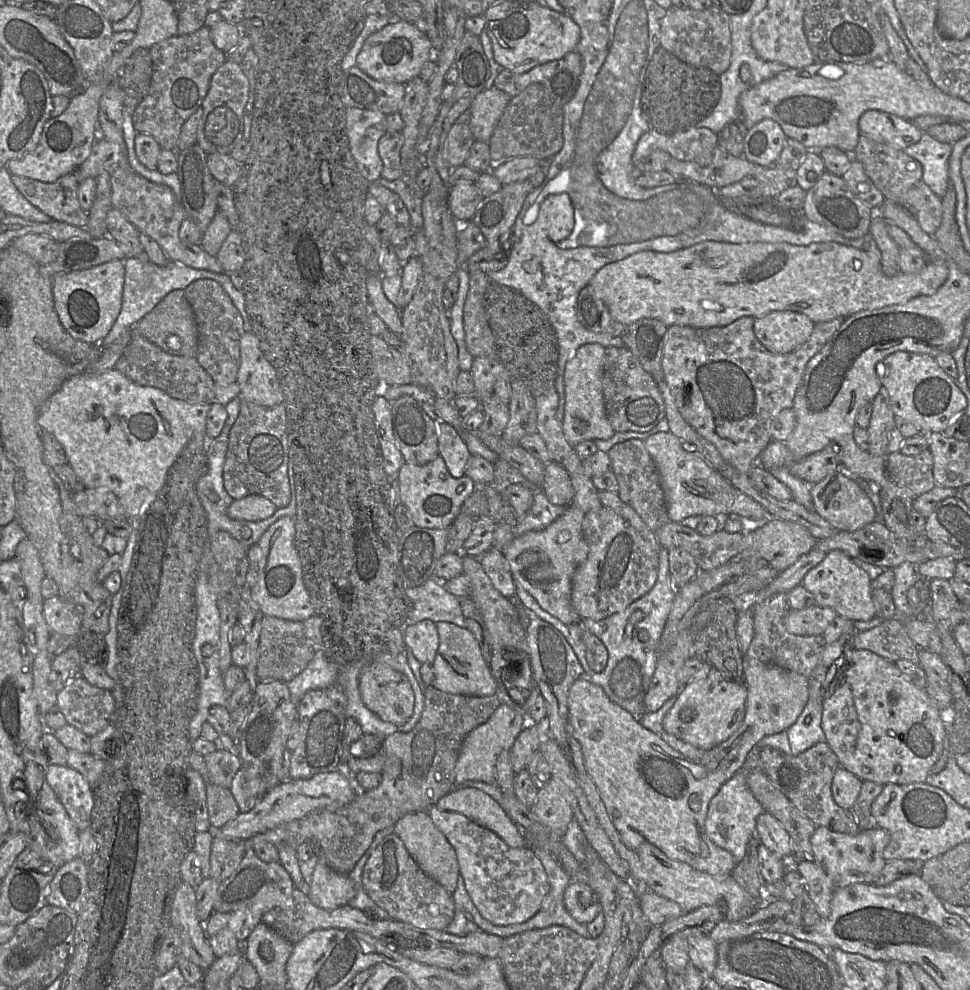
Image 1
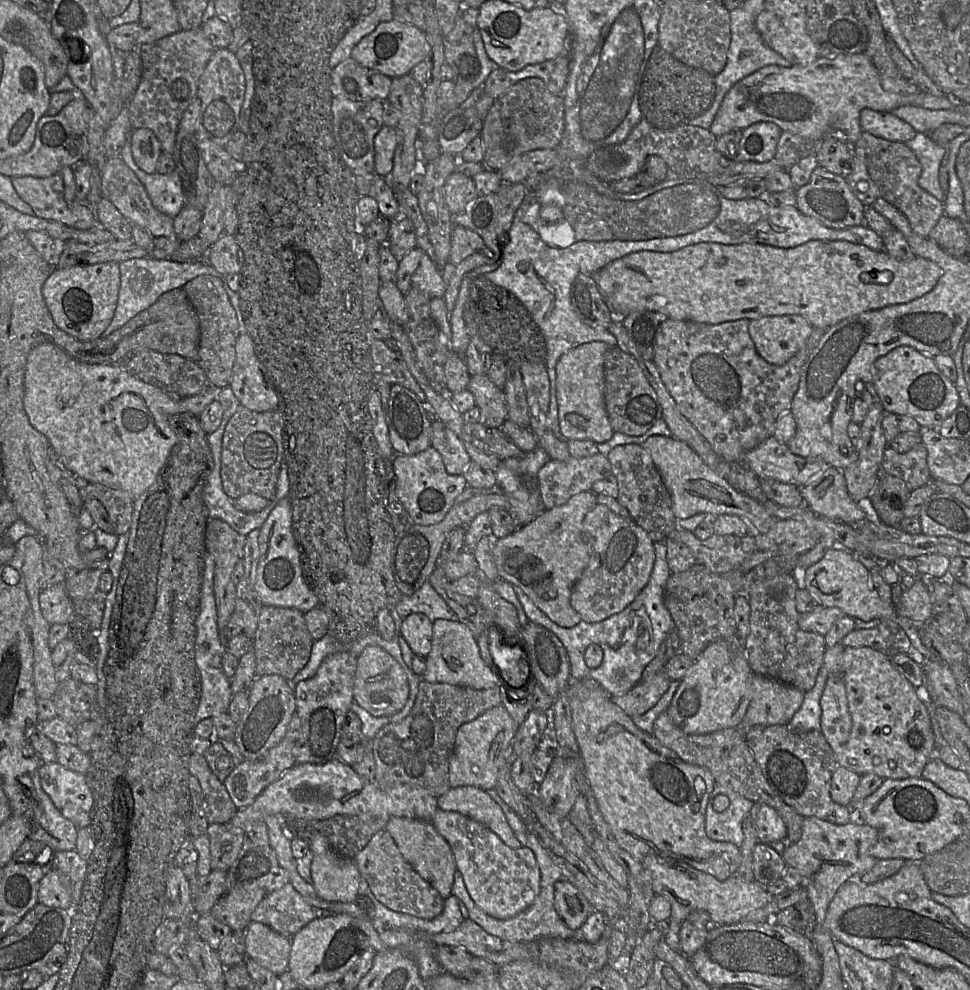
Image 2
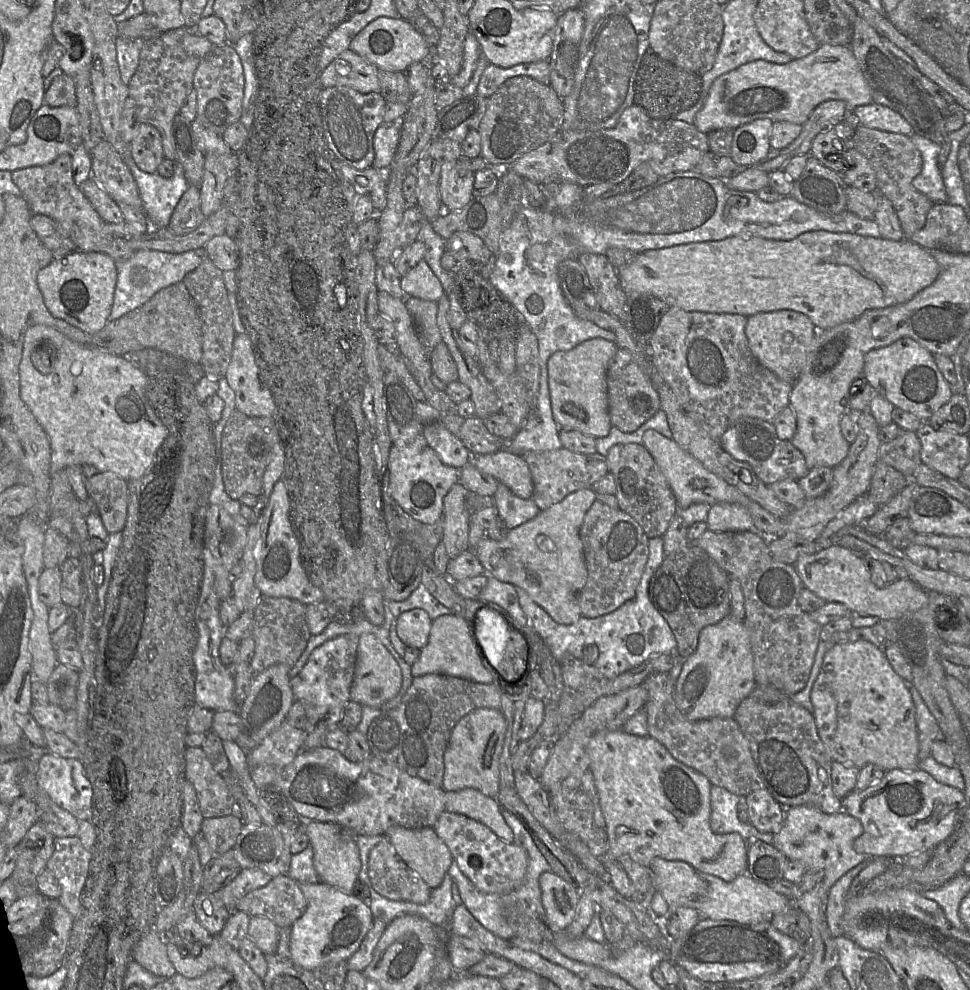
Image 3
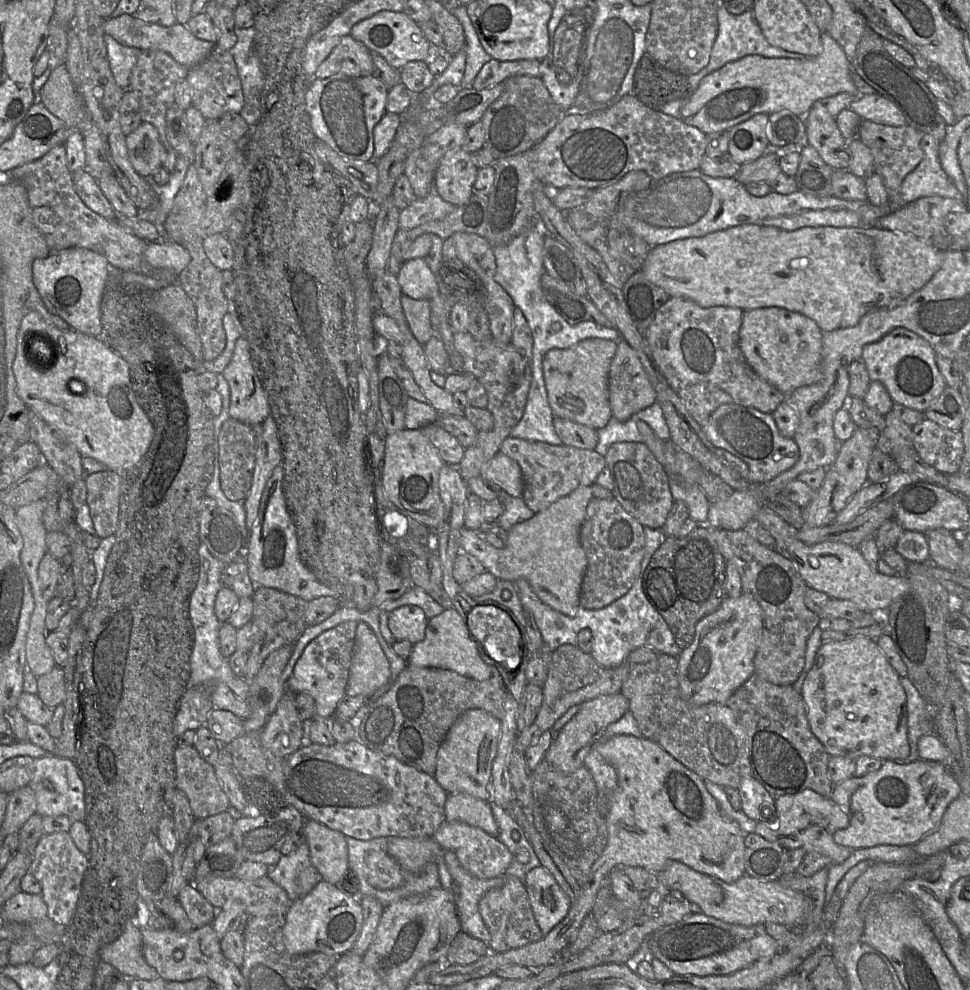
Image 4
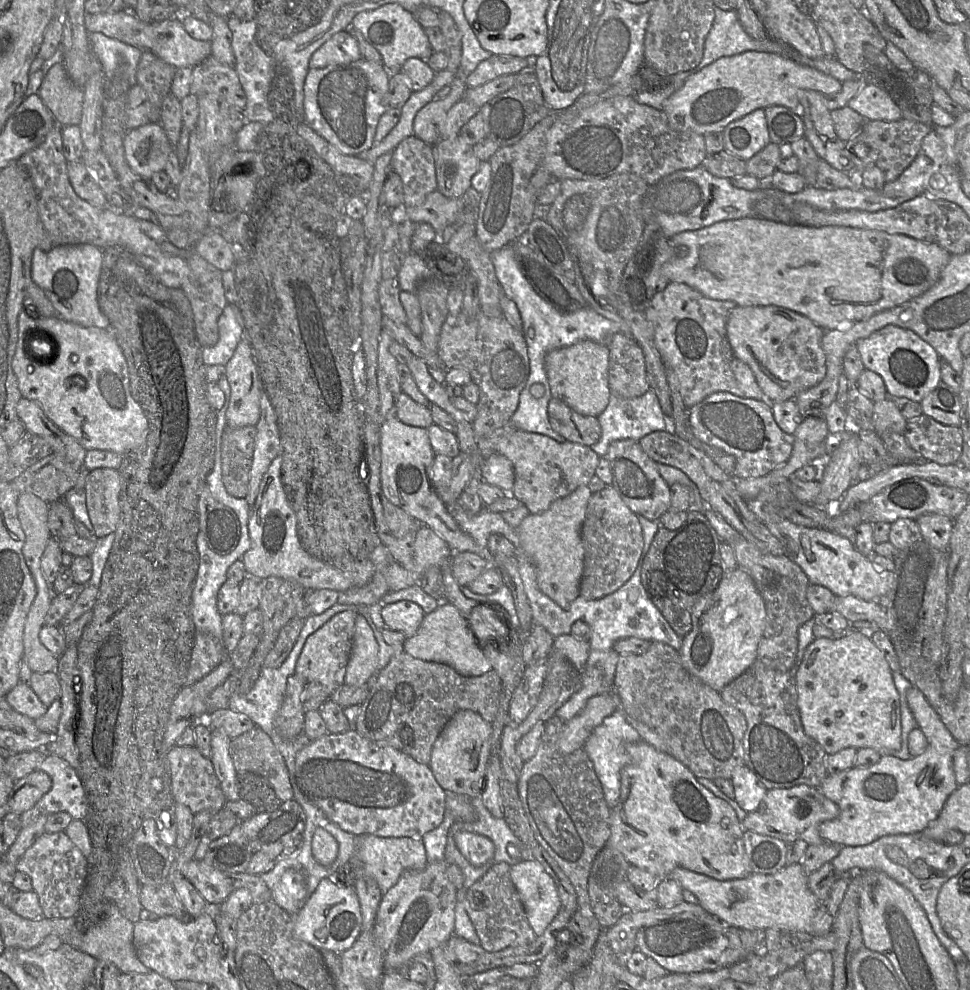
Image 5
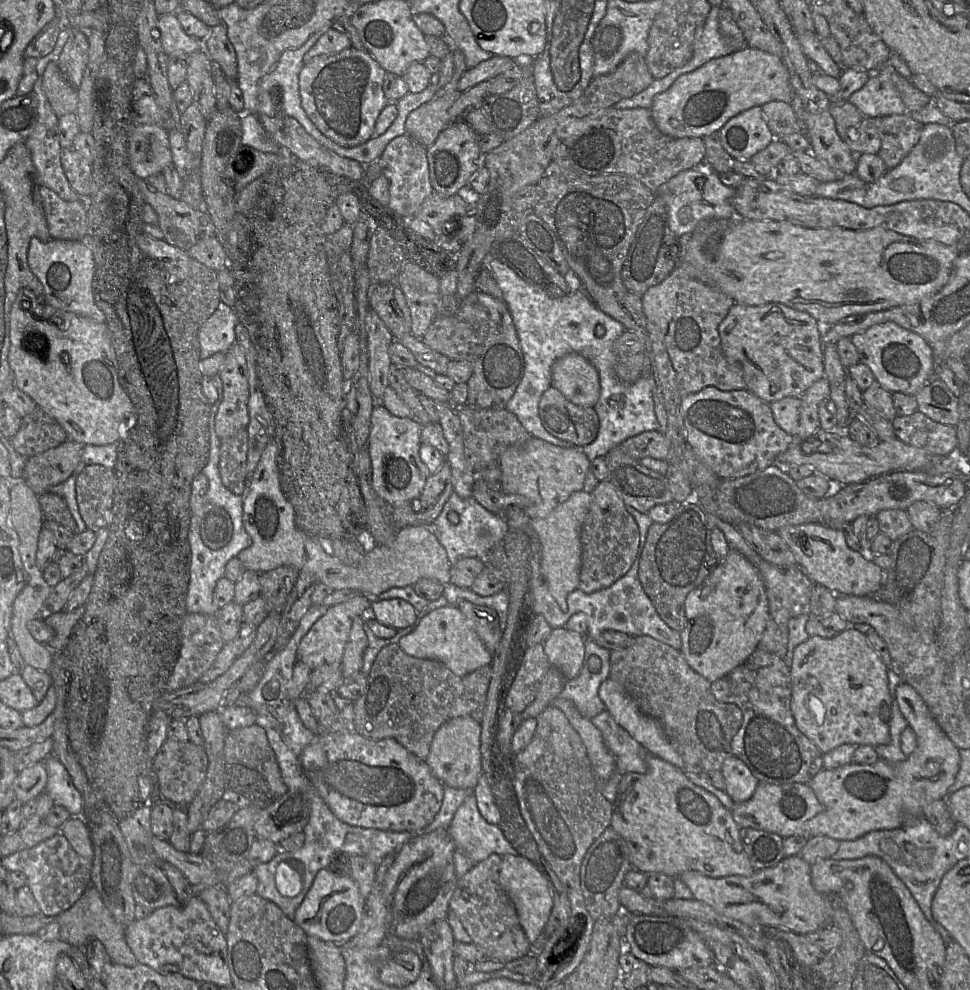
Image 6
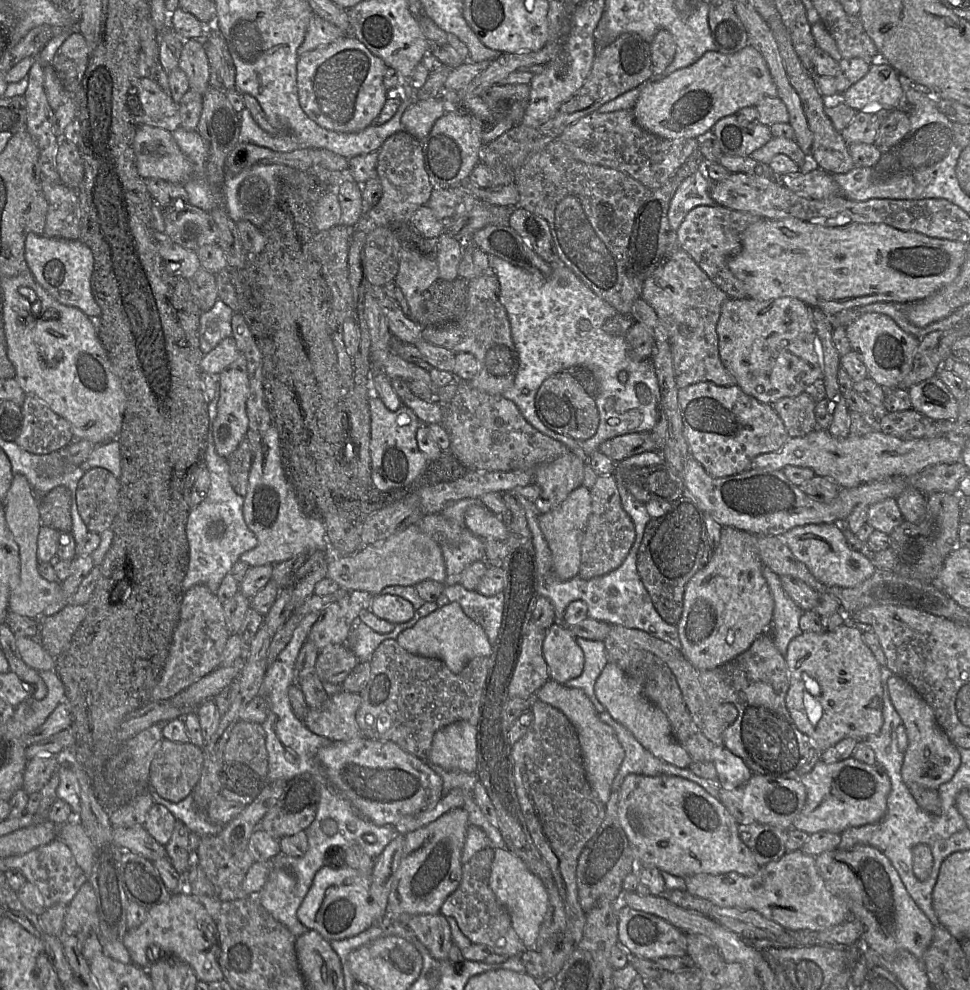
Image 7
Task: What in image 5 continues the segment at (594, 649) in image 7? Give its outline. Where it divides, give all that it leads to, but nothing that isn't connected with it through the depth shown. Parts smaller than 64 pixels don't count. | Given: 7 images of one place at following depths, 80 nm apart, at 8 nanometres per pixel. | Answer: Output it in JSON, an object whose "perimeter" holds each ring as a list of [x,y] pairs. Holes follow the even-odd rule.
{"perimeter":[[[613,649],[590,650],[585,666],[581,669],[581,687],[557,711],[563,721],[576,716],[593,696],[614,692],[614,677],[620,655]]]}

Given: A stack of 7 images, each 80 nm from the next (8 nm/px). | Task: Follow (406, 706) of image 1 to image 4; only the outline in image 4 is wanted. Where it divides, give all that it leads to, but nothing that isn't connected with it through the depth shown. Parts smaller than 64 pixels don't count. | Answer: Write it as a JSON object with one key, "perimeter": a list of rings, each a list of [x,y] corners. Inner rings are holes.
{"perimeter":[[[357,622],[346,695],[372,697],[392,682],[389,662],[371,628]]]}

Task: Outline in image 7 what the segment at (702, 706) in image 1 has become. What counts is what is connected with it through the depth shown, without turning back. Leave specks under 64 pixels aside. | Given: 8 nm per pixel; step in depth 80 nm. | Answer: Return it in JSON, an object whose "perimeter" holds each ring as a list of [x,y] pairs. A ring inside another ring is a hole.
{"perimeter":[[[723,527],[720,541],[709,562],[686,584],[683,611],[677,624],[681,651],[697,670],[714,669],[746,651],[754,640],[772,626],[774,600],[762,573],[757,536],[733,527]]]}

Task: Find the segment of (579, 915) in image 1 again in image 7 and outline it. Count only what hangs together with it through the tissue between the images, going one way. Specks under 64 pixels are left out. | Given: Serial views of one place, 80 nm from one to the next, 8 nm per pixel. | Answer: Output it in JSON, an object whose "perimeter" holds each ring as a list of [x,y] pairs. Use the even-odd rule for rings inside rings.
{"perimeter":[[[494,849],[489,885],[497,899],[505,906],[510,914],[512,926],[526,949],[535,949],[541,925],[548,910],[549,894],[543,881],[533,874],[521,858],[507,849]]]}

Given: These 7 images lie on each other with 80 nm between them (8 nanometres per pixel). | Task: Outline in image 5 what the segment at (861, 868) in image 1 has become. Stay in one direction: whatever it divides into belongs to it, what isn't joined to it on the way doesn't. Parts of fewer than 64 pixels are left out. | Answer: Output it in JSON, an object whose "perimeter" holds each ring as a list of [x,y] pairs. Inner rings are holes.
{"perimeter":[[[801,784],[787,789],[767,790],[760,808],[747,813],[741,825],[745,830],[777,838],[786,844],[803,840],[808,845],[817,845],[824,842],[819,834],[819,825],[838,815],[838,806],[819,789]]]}

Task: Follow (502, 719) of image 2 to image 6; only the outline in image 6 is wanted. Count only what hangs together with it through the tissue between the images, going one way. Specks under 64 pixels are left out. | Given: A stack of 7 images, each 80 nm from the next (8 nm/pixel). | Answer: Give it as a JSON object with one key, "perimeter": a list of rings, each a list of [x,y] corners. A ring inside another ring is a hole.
{"perimeter":[[[469,716],[452,718],[435,732],[426,763],[443,785],[474,790],[482,775],[480,736],[480,723]]]}

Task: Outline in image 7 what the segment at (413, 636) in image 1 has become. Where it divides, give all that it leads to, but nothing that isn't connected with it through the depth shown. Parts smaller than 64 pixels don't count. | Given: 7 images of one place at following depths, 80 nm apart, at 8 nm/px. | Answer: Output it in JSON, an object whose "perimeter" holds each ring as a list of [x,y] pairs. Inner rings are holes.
{"perimeter":[[[391,594],[373,595],[368,610],[392,624],[410,620],[415,611],[408,600]]]}

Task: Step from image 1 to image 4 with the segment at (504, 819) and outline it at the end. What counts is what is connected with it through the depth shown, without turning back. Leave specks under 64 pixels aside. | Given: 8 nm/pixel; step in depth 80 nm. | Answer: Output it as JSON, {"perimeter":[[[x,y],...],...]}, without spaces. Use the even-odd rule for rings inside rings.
{"perimeter":[[[450,793],[445,801],[444,812],[446,821],[478,827],[490,836],[498,835],[498,826],[488,801],[467,793]]]}

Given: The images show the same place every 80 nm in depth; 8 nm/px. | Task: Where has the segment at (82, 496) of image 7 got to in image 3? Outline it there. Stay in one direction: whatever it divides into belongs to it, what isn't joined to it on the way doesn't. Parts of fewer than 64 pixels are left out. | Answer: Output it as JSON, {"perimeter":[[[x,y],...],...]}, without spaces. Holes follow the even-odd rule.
{"perimeter":[[[101,472],[86,480],[89,497],[94,501],[97,513],[109,534],[121,533],[127,519],[128,488],[127,482],[111,472]]]}

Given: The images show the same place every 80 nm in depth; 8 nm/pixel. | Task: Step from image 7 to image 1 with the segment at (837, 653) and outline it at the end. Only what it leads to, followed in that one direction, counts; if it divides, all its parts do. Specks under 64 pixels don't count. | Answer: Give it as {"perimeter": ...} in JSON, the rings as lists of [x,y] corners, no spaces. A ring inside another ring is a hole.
{"perimeter":[[[854,649],[850,652],[850,664],[844,666],[834,692],[823,701],[822,729],[826,736],[826,743],[836,755],[840,767],[853,773],[862,781],[872,781],[882,785],[925,783],[930,774],[931,767],[939,759],[942,751],[947,746],[947,726],[942,720],[941,710],[931,701],[925,690],[918,689],[909,679],[887,659],[869,651]]]}

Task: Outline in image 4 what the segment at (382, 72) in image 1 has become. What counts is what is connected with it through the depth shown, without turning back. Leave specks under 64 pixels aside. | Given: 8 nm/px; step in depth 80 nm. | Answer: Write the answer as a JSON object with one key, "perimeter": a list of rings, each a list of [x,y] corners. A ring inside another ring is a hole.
{"perimeter":[[[382,11],[357,23],[352,37],[363,43],[371,52],[382,56],[396,70],[401,70],[408,62],[428,62],[434,55],[432,44],[425,38],[418,23],[404,12]]]}

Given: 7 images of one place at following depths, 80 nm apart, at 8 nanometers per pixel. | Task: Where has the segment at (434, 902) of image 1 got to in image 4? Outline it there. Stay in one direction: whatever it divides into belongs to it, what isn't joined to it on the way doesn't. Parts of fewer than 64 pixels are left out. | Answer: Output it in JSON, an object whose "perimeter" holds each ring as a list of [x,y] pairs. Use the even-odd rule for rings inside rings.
{"perimeter":[[[372,851],[367,856],[369,884],[380,890],[390,890],[404,883],[404,872],[386,851]]]}

